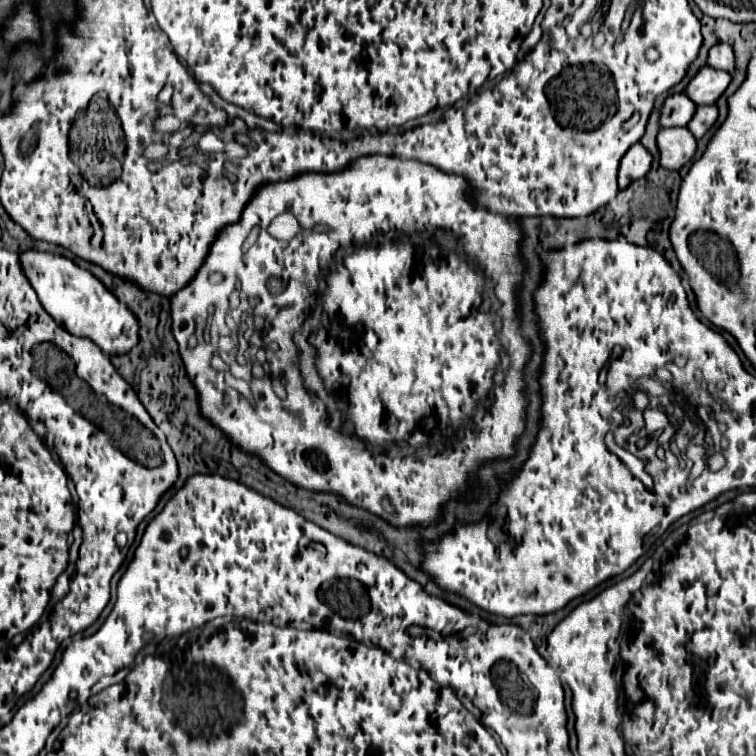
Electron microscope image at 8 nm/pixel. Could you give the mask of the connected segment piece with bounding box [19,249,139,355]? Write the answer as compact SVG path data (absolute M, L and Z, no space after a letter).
M25 251L19 255L23 273L27 275L31 287L35 289L43 309L59 323L65 331L75 337L91 339L105 355L129 353L139 337L137 337L137 317L123 307L113 293L105 289L105 285L93 277L89 271L77 267L73 261L41 251Z

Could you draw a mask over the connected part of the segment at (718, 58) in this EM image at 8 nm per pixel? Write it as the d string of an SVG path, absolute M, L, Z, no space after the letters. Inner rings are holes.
M717 43L715 47L709 49L707 65L713 69L721 69L721 71L733 71L733 65L735 65L733 49L727 43Z

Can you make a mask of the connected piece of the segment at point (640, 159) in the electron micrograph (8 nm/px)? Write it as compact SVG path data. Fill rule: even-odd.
M641 143L631 145L619 165L619 175L617 175L619 189L627 187L629 181L635 181L635 179L641 179L643 175L647 175L647 171L651 169L651 161L653 161L653 157Z

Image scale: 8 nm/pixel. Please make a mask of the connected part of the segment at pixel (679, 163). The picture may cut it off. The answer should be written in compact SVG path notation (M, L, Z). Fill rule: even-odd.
M685 127L675 129L661 129L657 133L657 147L659 147L659 163L661 167L675 171L681 169L695 153L697 141Z

